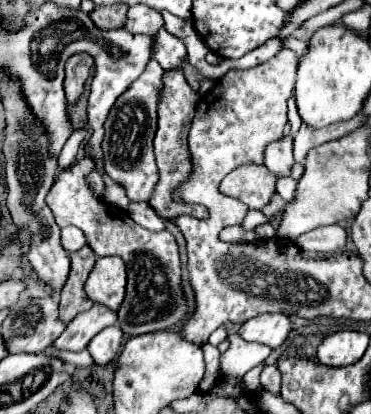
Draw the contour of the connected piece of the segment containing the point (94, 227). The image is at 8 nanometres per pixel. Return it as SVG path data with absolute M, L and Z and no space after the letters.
M89 157L77 161L73 167L69 167L67 171L61 173L61 177L53 183L49 193L46 196L46 203L57 221L59 227L67 227L75 225L85 233L87 245L93 249L93 253L97 257L111 257L117 255L125 261L127 265L127 295L123 305L119 307L117 315L119 315L119 327L125 335L143 335L143 333L151 333L151 331L161 331L161 329L173 329L177 325L181 325L183 321L189 319L189 305L181 287L181 261L179 261L179 251L177 251L177 243L175 237L169 231L147 231L143 227L139 227L123 209L117 209L101 199L97 199L93 195L93 191L89 189L87 183L87 175L89 171L93 171L93 161Z

